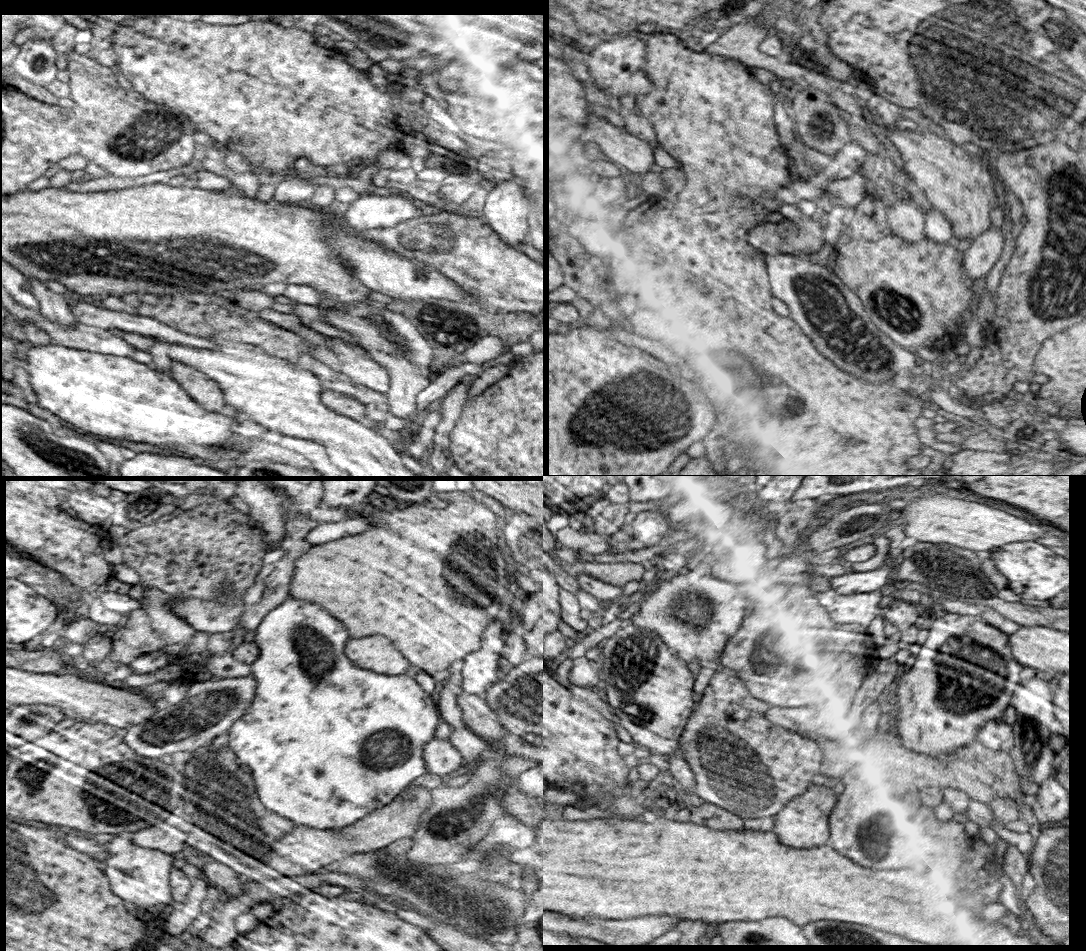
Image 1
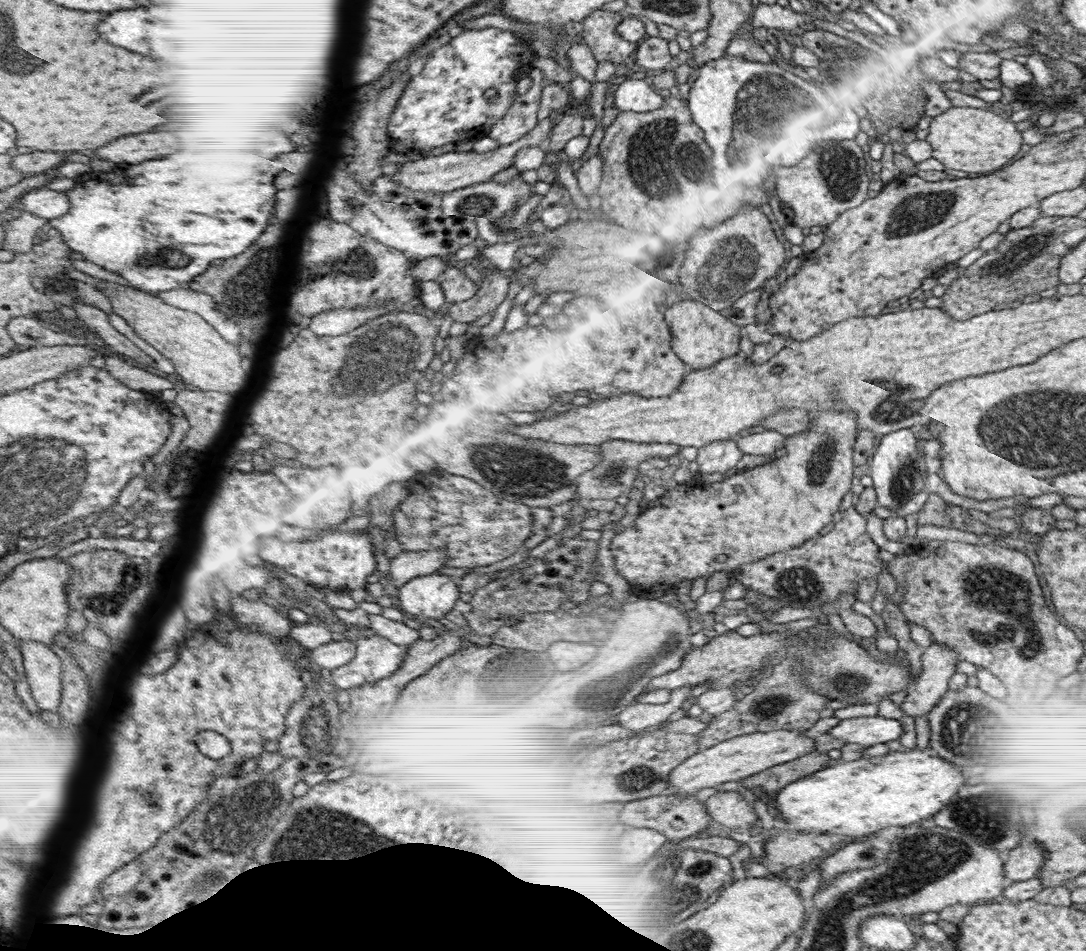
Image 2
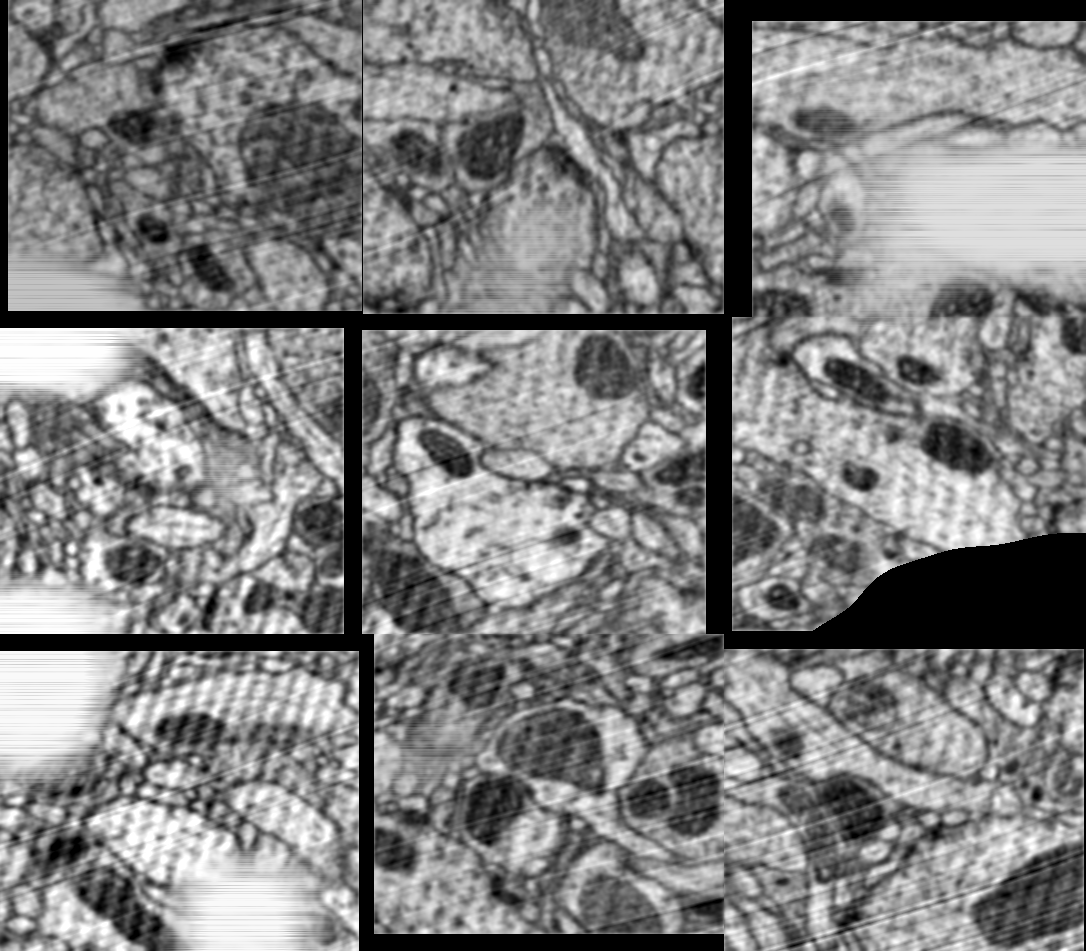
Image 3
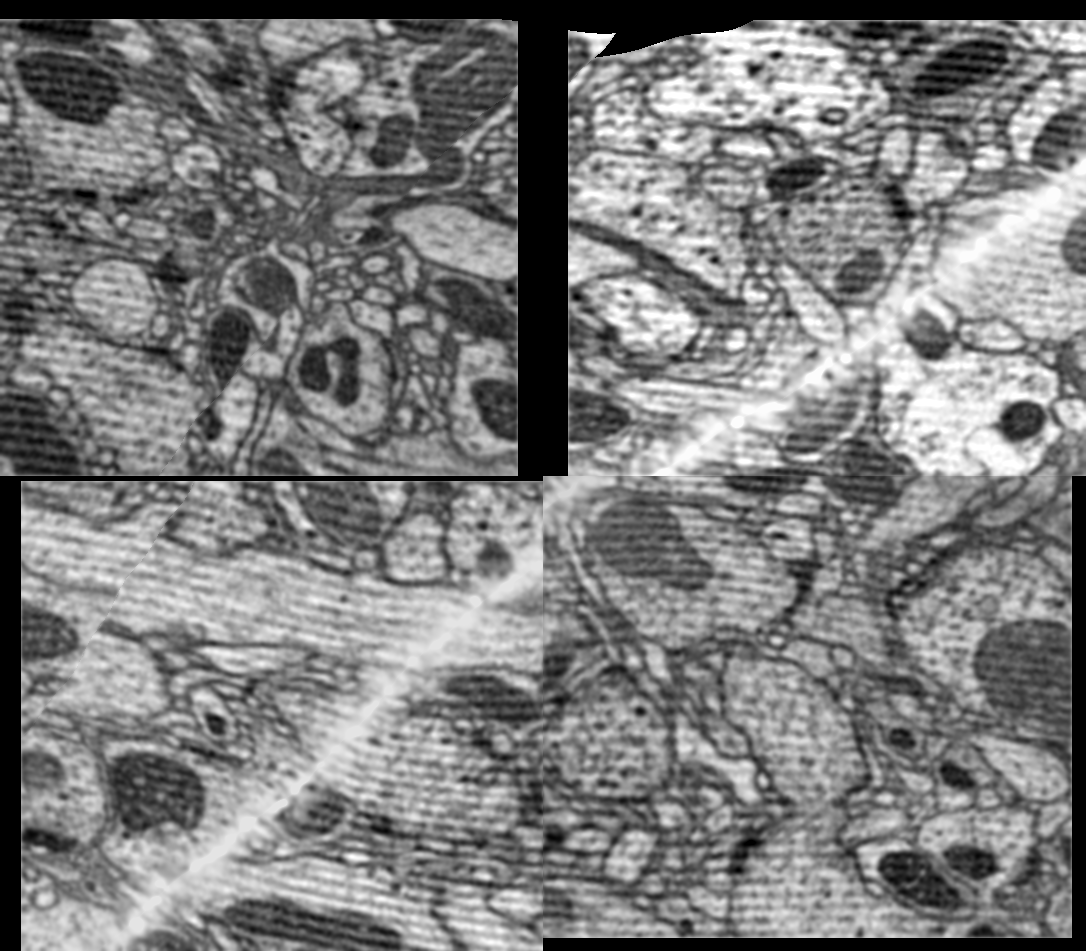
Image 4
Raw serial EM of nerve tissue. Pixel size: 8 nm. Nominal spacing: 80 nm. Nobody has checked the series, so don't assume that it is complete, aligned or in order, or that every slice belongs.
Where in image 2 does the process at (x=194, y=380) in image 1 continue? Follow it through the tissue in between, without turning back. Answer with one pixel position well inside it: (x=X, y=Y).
(x=726, y=806)

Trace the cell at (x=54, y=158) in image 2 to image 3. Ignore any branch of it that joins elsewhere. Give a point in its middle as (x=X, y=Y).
(x=605, y=482)

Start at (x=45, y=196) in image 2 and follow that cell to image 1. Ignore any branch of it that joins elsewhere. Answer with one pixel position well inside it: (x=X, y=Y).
(x=438, y=758)

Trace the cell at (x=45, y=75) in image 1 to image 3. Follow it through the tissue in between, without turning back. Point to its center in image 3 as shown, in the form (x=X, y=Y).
(x=844, y=200)

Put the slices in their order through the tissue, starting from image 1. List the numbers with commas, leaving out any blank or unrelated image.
1, 4, 3, 2

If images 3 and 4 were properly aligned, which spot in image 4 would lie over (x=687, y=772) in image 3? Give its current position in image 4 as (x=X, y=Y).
(x=337, y=342)

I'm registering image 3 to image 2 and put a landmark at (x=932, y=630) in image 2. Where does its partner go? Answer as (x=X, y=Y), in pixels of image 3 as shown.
(x=115, y=681)

